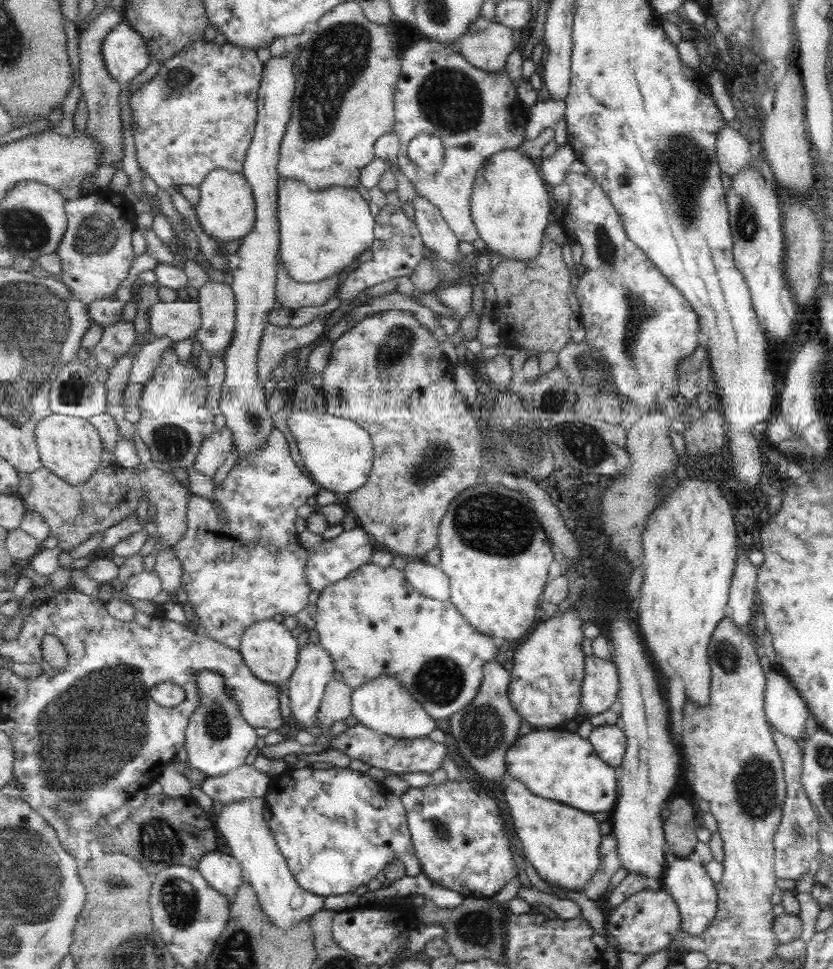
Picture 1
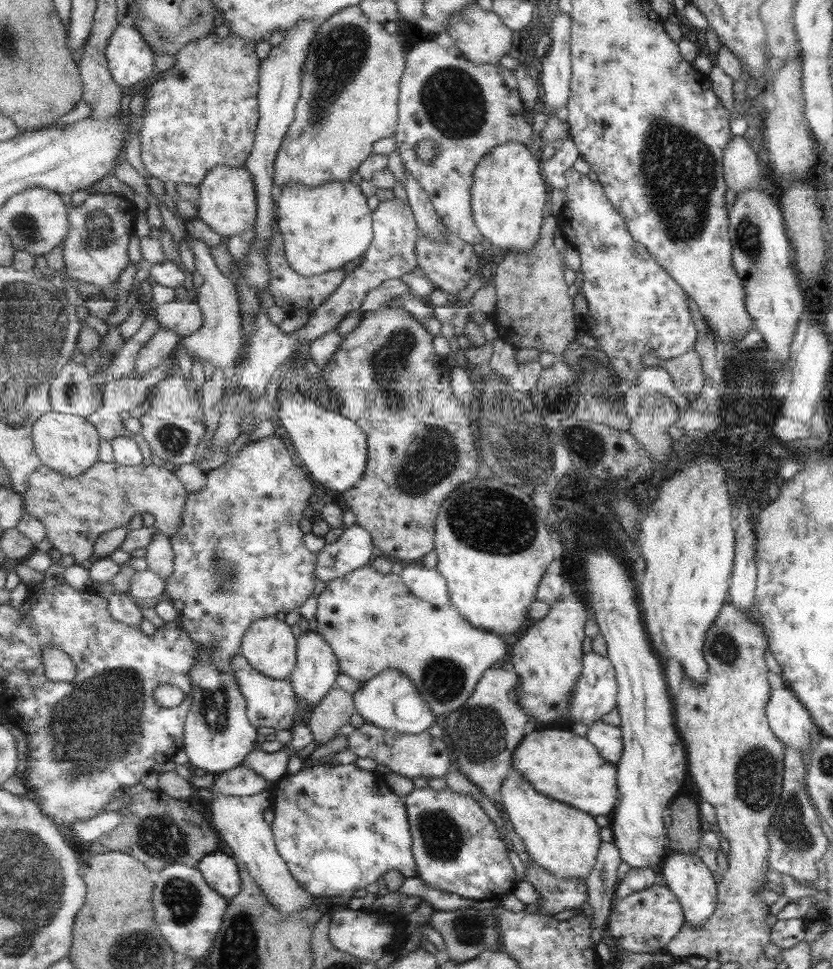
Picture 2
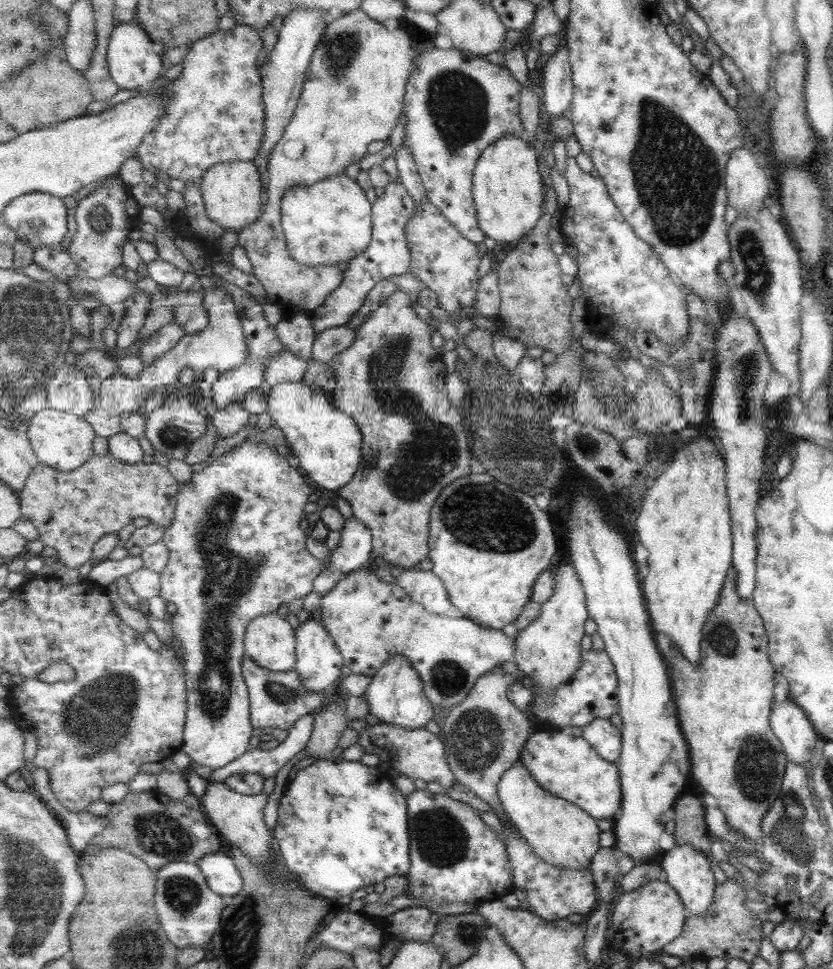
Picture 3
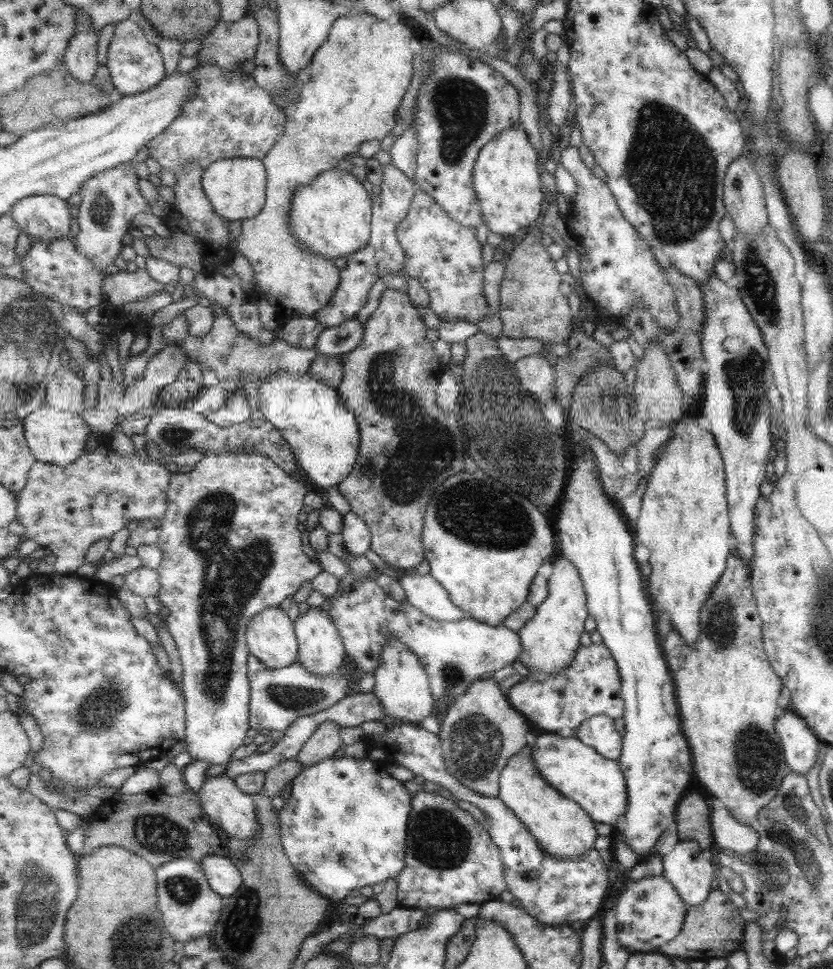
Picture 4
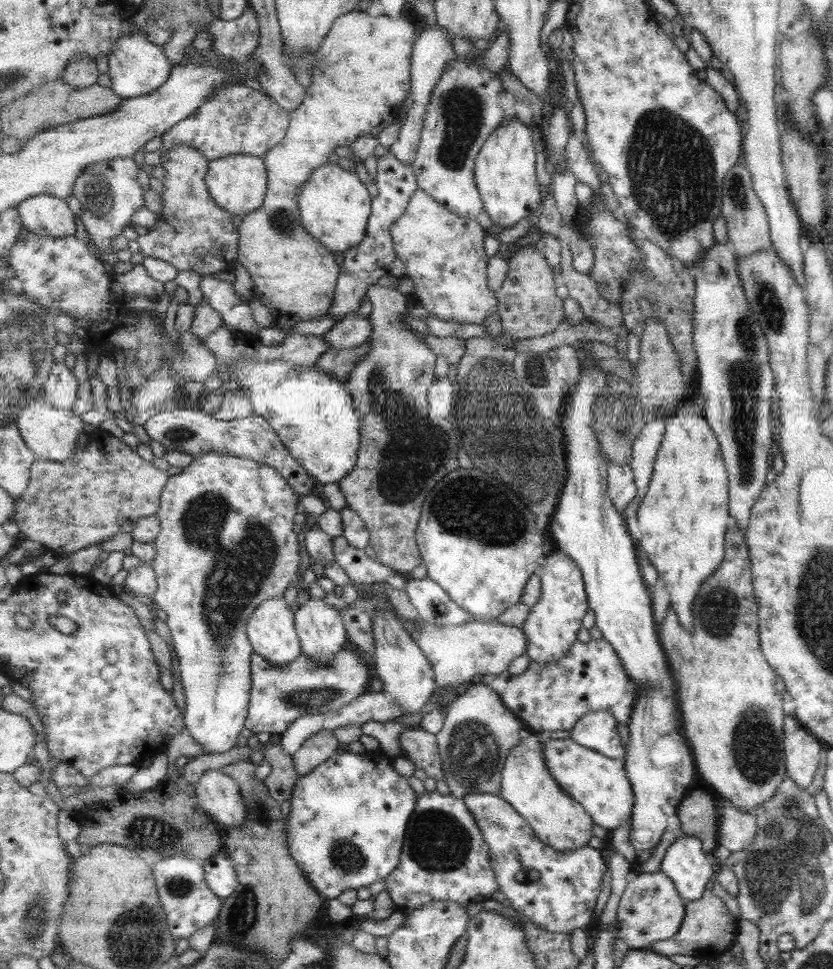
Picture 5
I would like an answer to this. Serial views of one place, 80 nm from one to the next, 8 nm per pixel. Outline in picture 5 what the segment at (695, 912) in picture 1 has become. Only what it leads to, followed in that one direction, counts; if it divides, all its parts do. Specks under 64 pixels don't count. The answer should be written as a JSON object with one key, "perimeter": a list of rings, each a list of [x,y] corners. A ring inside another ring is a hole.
{"perimeter":[[[680,834],[662,859],[660,871],[667,874],[675,882],[675,887],[685,902],[701,900],[709,888],[707,882],[713,876],[713,872],[711,872],[711,866],[707,862],[708,855],[703,849],[701,839]]]}

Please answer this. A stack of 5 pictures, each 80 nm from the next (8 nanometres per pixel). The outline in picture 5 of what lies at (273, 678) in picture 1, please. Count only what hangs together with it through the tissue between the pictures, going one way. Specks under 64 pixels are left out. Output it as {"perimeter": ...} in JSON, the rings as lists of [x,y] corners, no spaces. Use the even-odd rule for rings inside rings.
{"perimeter":[[[272,598],[261,603],[257,611],[248,619],[248,637],[254,652],[265,656],[271,664],[287,666],[304,652],[295,622],[296,608],[288,605],[286,598]]]}

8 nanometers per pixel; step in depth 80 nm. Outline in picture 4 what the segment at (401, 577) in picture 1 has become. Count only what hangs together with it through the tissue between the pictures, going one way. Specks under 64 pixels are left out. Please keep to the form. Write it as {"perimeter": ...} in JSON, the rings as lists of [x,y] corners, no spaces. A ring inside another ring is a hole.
{"perimeter":[[[371,577],[355,578],[352,587],[342,587],[342,593],[331,604],[327,610],[333,622],[337,625],[344,640],[346,656],[349,663],[358,670],[359,673],[371,673],[382,662],[382,651],[386,646],[386,640],[390,636],[398,636],[419,658],[430,676],[430,687],[433,696],[437,700],[452,702],[461,698],[471,685],[485,676],[488,677],[496,670],[501,670],[509,664],[518,660],[523,652],[523,643],[517,630],[511,630],[504,624],[491,626],[475,620],[473,618],[461,619],[458,621],[440,621],[423,614],[419,608],[415,608],[411,602],[406,600],[401,604],[391,594],[381,588]]]}

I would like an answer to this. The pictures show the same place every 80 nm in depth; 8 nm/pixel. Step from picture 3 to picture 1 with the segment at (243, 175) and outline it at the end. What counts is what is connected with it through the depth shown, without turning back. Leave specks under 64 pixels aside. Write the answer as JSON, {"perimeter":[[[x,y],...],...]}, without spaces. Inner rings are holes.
{"perimeter":[[[219,168],[210,172],[199,187],[199,203],[195,206],[196,216],[208,235],[219,238],[223,243],[244,239],[256,225],[256,200],[254,189],[242,172],[231,172]]]}

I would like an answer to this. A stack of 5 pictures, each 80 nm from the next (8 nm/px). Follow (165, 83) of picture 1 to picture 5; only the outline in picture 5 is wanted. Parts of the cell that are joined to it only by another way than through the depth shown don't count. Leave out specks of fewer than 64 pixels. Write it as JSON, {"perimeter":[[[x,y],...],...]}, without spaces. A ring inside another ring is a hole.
{"perimeter":[[[248,8],[235,20],[215,19],[208,27],[214,36],[214,49],[227,59],[247,59],[260,45],[261,23],[258,12]],[[239,83],[219,87],[202,107],[174,128],[165,132],[159,151],[168,152],[176,144],[199,148],[209,160],[234,154],[264,157],[286,138],[290,128],[290,111],[277,104],[269,95]]]}

